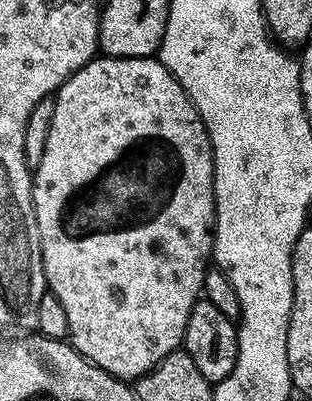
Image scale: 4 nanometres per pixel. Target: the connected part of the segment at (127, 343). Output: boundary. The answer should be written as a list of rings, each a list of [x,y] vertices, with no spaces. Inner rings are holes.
[[[95,56],[87,66],[82,66],[70,75],[70,79],[62,86],[59,86],[54,98],[54,115],[52,116],[52,128],[48,128],[48,144],[44,144],[44,156],[40,160],[38,169],[32,174],[32,189],[34,191],[34,211],[36,212],[36,224],[40,232],[40,248],[42,249],[42,263],[44,264],[44,276],[49,293],[60,300],[60,308],[68,316],[68,341],[78,353],[83,354],[89,362],[95,362],[104,372],[115,374],[123,380],[137,380],[142,375],[149,372],[164,356],[168,356],[173,350],[179,349],[183,345],[186,336],[186,325],[188,316],[192,308],[200,300],[203,293],[203,284],[206,271],[212,262],[212,247],[214,245],[214,215],[216,207],[214,204],[214,150],[210,147],[210,137],[206,131],[206,126],[202,123],[202,117],[198,114],[198,109],[192,104],[192,100],[184,92],[184,88],[164,68],[164,64],[154,56],[149,58],[108,58],[105,56]]]

